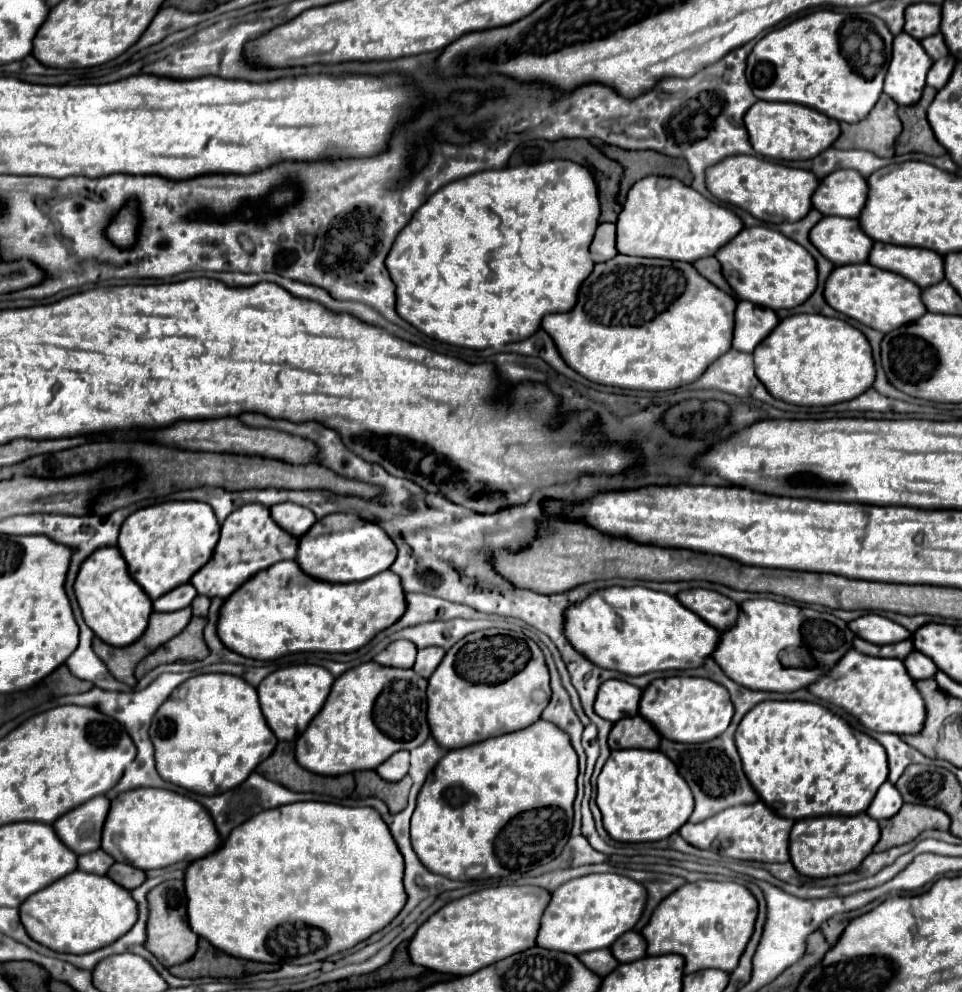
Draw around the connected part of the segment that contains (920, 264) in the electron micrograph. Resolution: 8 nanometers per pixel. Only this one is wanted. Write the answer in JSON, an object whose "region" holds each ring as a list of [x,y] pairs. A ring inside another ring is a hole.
{"region":[[[875,242],[867,262],[883,270],[897,272],[913,280],[919,288],[927,288],[945,278],[943,256],[925,248],[901,248],[897,244]]]}

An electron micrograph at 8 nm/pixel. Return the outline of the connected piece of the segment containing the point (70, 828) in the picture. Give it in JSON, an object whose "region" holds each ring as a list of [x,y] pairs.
{"region":[[[97,796],[81,804],[81,808],[73,808],[73,812],[61,816],[53,828],[63,844],[67,844],[75,854],[93,852],[101,846],[101,830],[107,812],[109,800],[105,796]]]}

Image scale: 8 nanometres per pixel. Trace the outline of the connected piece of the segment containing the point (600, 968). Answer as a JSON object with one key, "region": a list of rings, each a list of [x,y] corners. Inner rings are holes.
{"region":[[[603,948],[601,952],[585,952],[585,954],[581,954],[581,956],[577,956],[591,972],[595,972],[597,976],[607,976],[609,972],[613,972],[617,966],[619,966],[619,962],[613,958],[613,954],[611,954],[611,950],[609,948]]]}

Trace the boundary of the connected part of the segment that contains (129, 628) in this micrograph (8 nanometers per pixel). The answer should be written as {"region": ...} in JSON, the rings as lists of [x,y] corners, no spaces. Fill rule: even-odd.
{"region":[[[113,546],[95,550],[83,562],[75,582],[75,594],[89,628],[93,628],[95,636],[111,646],[129,646],[137,642],[149,624],[149,614],[153,612],[151,598],[129,576],[121,552]]]}

